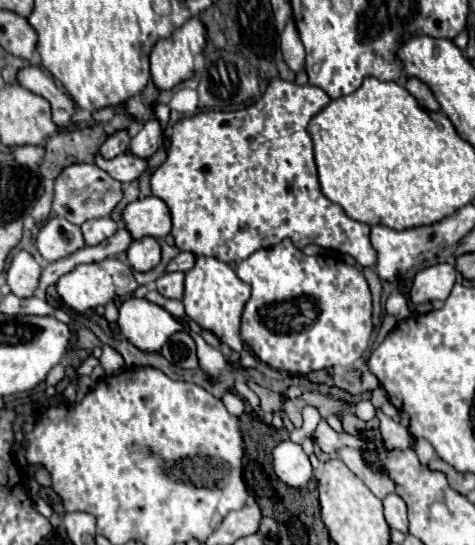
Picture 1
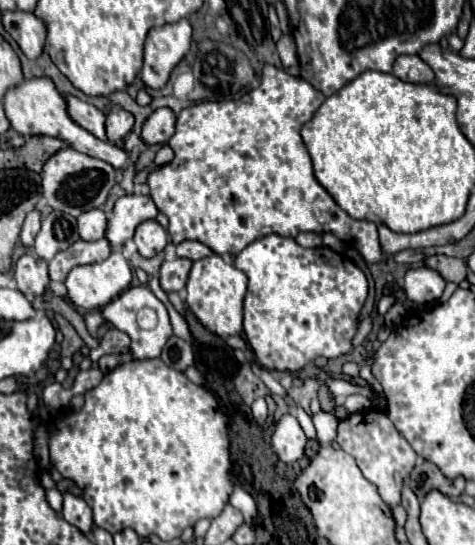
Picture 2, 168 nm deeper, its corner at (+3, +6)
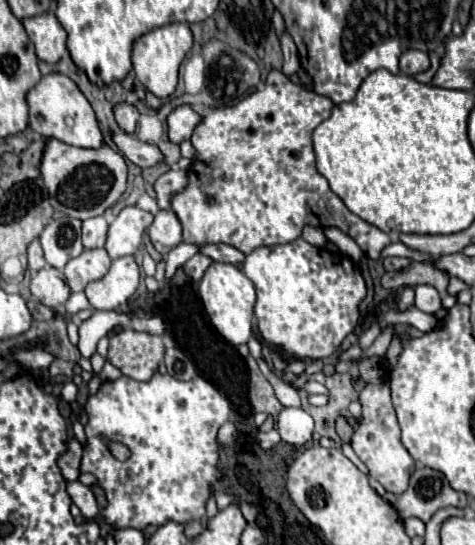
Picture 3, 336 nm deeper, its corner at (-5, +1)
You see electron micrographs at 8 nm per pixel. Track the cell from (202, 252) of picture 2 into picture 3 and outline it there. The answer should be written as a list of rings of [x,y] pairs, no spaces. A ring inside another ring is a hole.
[[[207,244],[201,250],[203,254],[207,254],[209,258],[213,258],[215,262],[227,262],[227,264],[241,264],[245,260],[245,254],[229,244]]]

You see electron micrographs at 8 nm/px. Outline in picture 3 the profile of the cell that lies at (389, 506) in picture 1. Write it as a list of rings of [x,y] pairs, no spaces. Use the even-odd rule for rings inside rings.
[[[367,384],[361,394],[359,402],[363,406],[363,416],[359,420],[359,426],[353,434],[353,450],[361,458],[361,462],[367,466],[369,474],[381,482],[381,486],[393,494],[401,494],[407,490],[409,476],[415,470],[415,462],[411,454],[401,444],[401,430],[397,424],[397,416],[391,404],[391,390],[389,384]]]

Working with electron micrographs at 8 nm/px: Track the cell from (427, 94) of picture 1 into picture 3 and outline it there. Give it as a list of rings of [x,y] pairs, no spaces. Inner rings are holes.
[[[405,50],[399,58],[399,68],[405,74],[417,74],[429,68],[429,56],[421,50]]]

